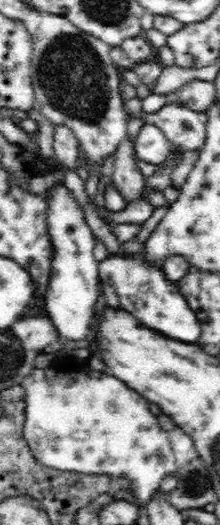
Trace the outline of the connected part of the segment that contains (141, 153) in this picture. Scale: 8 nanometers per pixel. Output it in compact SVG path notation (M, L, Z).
M145 124L140 128L133 142L135 156L150 164L161 164L170 157L176 146L153 124Z

